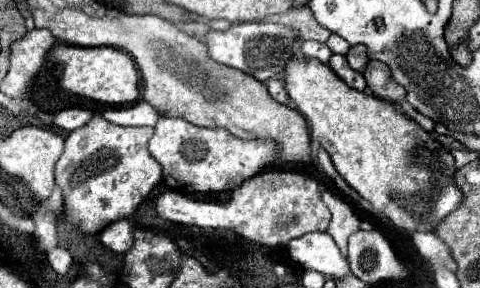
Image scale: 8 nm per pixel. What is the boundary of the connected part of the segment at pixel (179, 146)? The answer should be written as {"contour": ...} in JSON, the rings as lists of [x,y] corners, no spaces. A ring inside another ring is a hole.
{"contour":[[[161,117],[149,141],[149,153],[163,167],[169,187],[183,193],[229,191],[279,159],[279,145],[271,139],[237,139],[221,127],[197,127],[181,117]]]}

